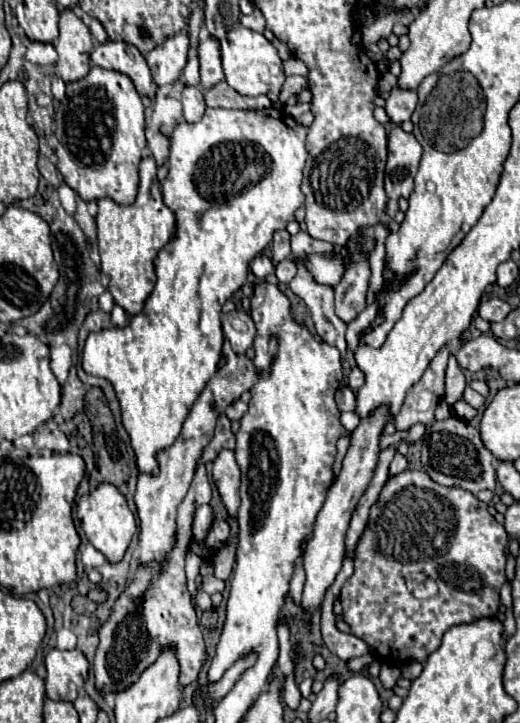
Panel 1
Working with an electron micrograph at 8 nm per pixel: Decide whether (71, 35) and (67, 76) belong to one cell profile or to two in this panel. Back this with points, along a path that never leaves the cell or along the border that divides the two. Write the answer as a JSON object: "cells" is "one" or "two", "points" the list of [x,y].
{"cells":"one","points":[[64,51],[64,65]]}

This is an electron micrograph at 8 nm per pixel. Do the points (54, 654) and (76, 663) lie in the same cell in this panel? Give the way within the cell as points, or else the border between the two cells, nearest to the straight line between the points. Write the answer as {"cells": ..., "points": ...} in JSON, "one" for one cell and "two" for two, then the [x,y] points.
{"cells":"one","points":[[62,668]]}

